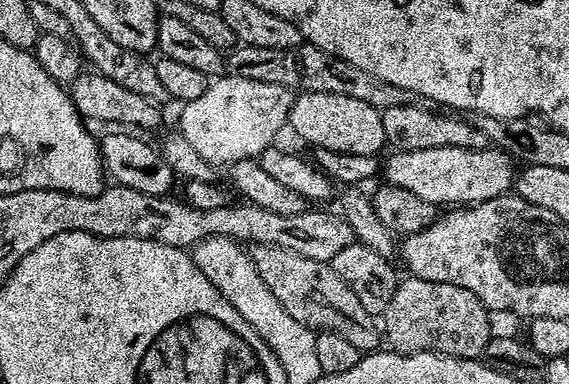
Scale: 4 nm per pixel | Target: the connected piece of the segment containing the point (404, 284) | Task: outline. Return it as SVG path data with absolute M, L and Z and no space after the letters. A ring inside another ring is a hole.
M416 278L402 279L398 283L395 294L391 294L391 302L383 313L383 336L394 352L437 352L441 356L457 356L461 360L475 360L484 357L485 347L491 338L489 335L490 311L471 290L463 290L463 286L451 286L447 282L431 282Z

